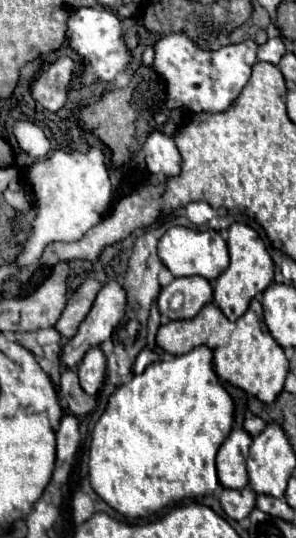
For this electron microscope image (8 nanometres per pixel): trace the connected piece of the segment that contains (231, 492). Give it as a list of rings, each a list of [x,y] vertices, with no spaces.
[[[250,487],[244,489],[224,489],[220,493],[220,505],[230,519],[244,519],[256,507],[256,493]]]

